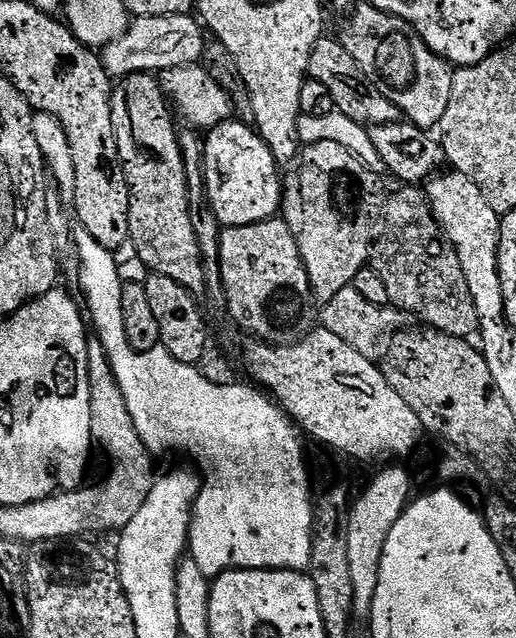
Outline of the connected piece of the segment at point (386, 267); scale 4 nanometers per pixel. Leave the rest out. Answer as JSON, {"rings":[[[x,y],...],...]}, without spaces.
{"rings":[[[406,183],[389,194],[386,199],[384,224],[377,234],[374,250],[370,252],[369,268],[380,275],[388,290],[388,299],[393,308],[403,314],[411,313],[414,317],[426,321],[427,326],[440,330],[453,337],[473,338],[478,333],[478,316],[476,303],[472,303],[472,291],[468,291],[468,279],[464,279],[464,267],[460,267],[460,259],[456,251],[446,239],[434,212],[426,198],[425,188],[414,183]]]}

